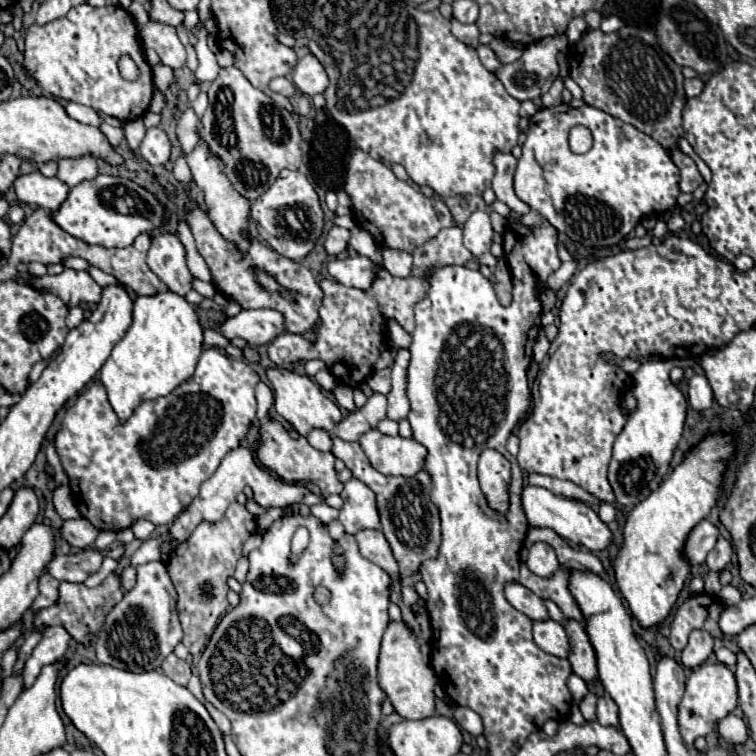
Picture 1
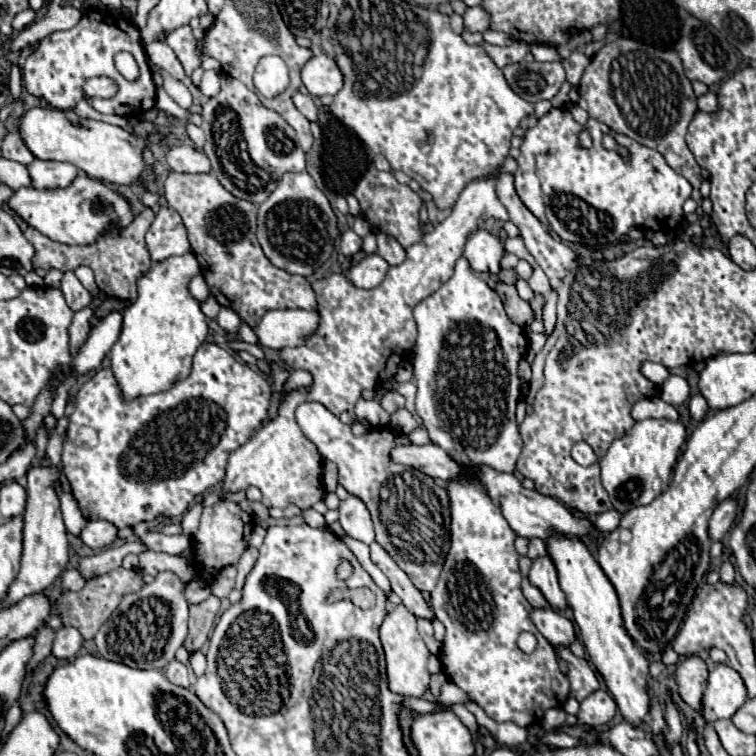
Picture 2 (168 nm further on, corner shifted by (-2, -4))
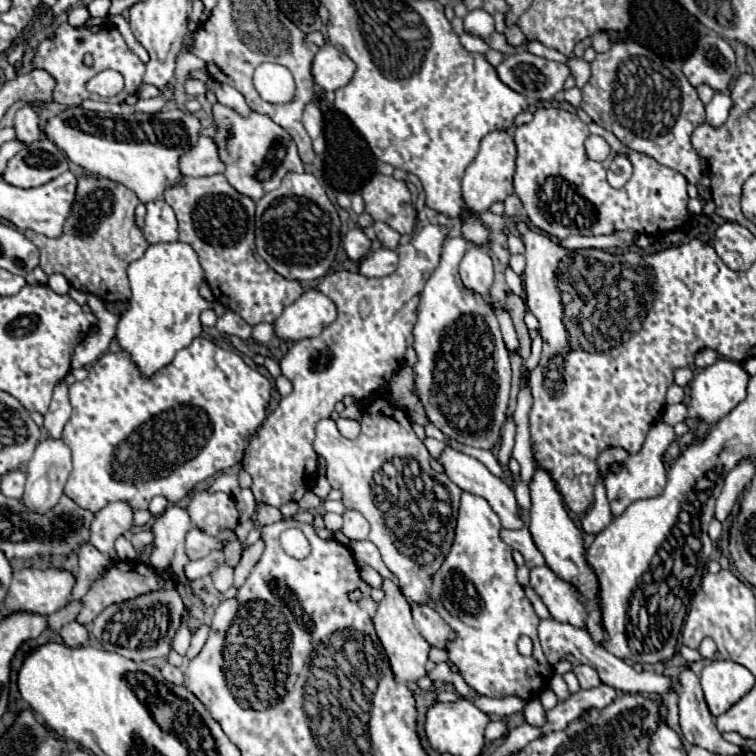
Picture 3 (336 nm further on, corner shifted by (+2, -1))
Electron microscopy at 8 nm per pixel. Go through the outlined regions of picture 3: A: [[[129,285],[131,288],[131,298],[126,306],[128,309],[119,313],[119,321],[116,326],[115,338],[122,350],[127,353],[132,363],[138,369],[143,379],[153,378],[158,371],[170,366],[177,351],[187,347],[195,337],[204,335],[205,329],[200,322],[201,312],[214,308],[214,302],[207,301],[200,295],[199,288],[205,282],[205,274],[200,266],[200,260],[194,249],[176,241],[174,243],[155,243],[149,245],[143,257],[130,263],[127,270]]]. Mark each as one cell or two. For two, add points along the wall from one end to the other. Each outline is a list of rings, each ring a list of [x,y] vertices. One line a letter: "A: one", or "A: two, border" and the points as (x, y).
A: one

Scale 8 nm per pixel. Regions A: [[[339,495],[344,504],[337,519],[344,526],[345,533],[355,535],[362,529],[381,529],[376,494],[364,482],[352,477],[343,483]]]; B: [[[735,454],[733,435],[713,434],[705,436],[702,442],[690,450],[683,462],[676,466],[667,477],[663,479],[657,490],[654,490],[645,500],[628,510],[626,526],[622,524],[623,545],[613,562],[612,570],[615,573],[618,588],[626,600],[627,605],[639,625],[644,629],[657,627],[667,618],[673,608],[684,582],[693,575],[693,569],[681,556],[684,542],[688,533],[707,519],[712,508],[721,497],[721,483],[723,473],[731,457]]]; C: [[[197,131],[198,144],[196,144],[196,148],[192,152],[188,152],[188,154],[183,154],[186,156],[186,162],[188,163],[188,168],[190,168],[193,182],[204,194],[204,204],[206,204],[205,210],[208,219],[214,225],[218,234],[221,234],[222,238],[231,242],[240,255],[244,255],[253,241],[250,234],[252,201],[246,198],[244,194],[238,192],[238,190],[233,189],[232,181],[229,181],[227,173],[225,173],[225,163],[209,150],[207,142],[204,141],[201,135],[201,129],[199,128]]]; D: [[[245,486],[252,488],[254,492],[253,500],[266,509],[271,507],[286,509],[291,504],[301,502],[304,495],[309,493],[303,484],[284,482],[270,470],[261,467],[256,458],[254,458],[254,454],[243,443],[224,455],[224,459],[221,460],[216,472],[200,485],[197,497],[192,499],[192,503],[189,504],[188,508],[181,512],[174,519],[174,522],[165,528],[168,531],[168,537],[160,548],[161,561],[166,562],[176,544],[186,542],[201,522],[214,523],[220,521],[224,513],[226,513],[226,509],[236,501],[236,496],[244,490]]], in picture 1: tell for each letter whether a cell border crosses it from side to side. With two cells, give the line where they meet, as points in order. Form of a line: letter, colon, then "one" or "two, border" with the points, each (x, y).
A: one
B: one
C: one
D: one

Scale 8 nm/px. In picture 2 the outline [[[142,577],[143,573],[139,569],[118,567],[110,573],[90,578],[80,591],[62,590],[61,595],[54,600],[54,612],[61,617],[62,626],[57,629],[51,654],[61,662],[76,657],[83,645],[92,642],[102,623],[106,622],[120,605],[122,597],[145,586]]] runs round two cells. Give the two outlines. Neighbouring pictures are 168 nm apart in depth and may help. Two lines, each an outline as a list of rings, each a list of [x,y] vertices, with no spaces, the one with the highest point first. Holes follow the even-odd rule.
[[[115,568],[110,573],[90,578],[80,591],[62,590],[61,595],[54,600],[54,612],[61,617],[63,626],[78,629],[86,643],[90,643],[98,633],[102,623],[106,622],[120,605],[122,597],[131,592],[137,592],[137,590],[141,590],[145,586],[142,577],[143,573],[139,569]]]
[[[62,625],[57,629],[51,654],[61,662],[68,661],[76,657],[85,644],[86,641],[78,629]]]

